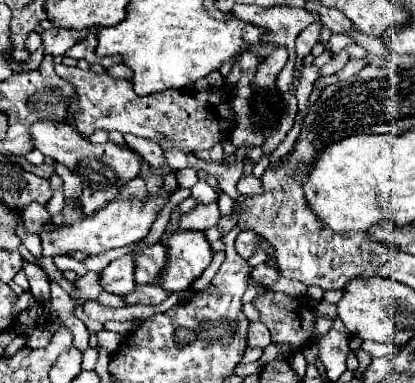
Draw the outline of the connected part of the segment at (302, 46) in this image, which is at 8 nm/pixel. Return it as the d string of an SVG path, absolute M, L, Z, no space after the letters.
M314 22L310 24L306 30L302 30L302 34L298 36L296 40L296 56L298 58L304 58L312 52L312 48L318 44L320 40L320 32L322 32L322 22Z

